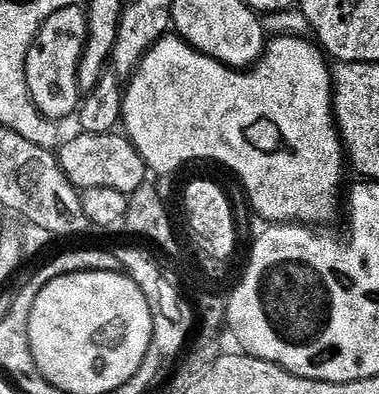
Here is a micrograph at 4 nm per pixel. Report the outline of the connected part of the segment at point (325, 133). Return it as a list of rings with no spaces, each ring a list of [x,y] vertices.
[[[168,33],[158,39],[149,49],[149,53],[141,61],[125,87],[123,97],[122,130],[132,145],[141,153],[152,172],[159,175],[171,175],[182,163],[191,163],[194,159],[212,159],[223,167],[228,167],[237,178],[243,182],[247,195],[251,198],[251,207],[267,219],[268,224],[301,223],[304,225],[327,225],[335,214],[341,211],[341,191],[339,186],[343,183],[343,163],[345,167],[345,152],[343,140],[339,137],[339,129],[335,126],[335,101],[333,98],[333,71],[329,66],[326,54],[310,38],[301,35],[276,35],[264,46],[263,55],[250,69],[236,69],[226,67],[207,55],[202,55],[193,49],[183,39],[174,33]]]

